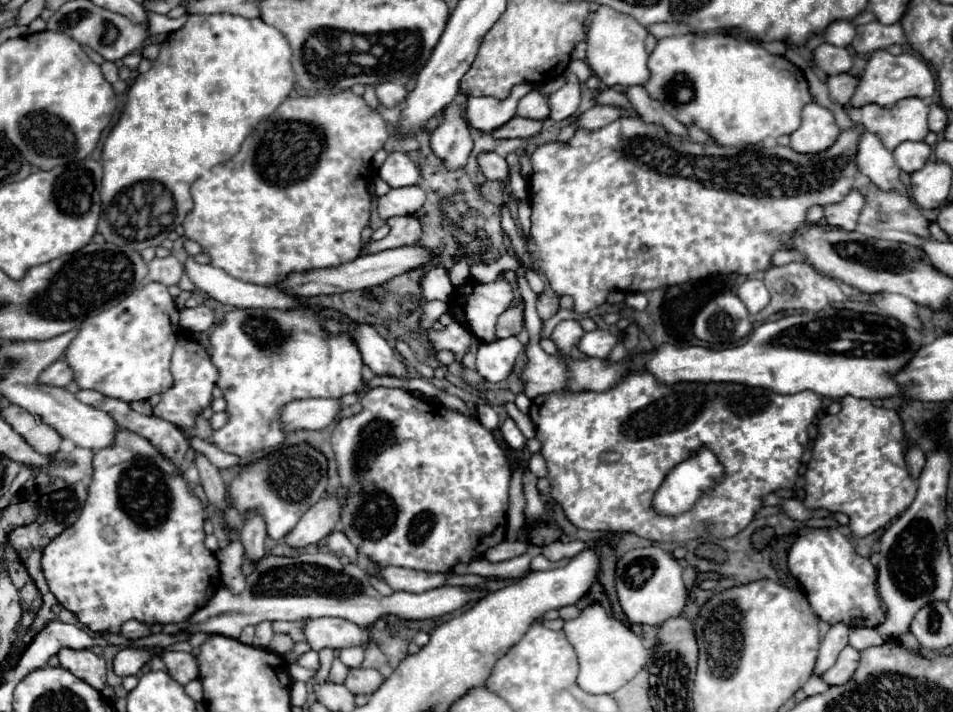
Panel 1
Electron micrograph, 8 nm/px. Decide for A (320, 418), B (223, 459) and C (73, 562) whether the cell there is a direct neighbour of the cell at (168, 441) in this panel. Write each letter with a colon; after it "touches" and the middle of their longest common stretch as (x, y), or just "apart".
A: apart
B: touches (188, 443)
C: touches (153, 445)

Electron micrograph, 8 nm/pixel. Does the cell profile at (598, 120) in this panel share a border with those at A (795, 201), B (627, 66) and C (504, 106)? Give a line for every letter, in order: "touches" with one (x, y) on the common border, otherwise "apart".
A: touches (600, 127)
B: apart
C: apart

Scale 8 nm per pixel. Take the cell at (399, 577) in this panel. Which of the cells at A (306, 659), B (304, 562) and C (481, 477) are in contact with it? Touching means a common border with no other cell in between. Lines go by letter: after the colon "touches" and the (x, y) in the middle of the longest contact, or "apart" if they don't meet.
A: apart
B: touches (418, 592)
C: touches (411, 568)

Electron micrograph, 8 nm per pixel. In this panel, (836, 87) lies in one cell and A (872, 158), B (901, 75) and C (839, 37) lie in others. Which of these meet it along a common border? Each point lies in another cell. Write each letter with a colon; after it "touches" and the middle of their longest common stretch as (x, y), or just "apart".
A: apart
B: touches (853, 92)
C: apart

